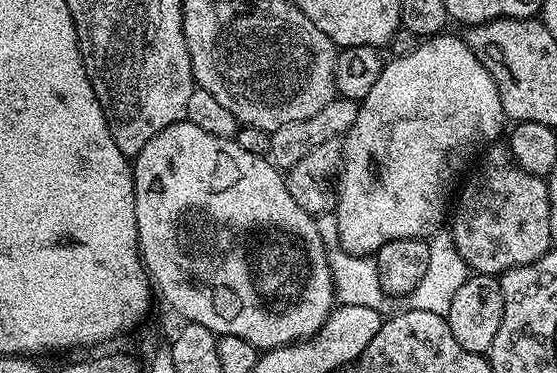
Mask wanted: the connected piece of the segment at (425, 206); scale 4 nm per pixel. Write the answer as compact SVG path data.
M444 32L436 37L420 41L419 46L409 56L391 58L383 67L377 82L370 89L369 94L359 102L359 111L355 127L342 139L343 161L341 169L337 174L337 197L333 202L333 213L337 232L339 233L339 246L348 250L351 254L362 254L364 256L374 255L375 251L381 248L381 244L389 244L389 240L401 240L402 238L427 238L444 225L449 214L449 199L452 197L451 185L455 182L455 166L463 166L475 153L486 151L487 147L500 141L499 133L503 130L505 115L501 108L501 96L493 76L473 56L466 41L462 37L454 38L451 32Z

